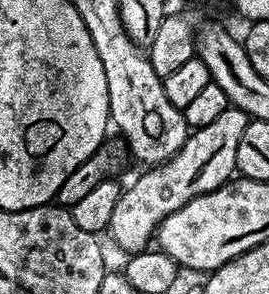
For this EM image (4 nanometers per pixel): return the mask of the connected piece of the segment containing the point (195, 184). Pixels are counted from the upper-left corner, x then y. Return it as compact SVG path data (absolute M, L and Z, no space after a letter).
M225 110L218 119L212 120L212 124L199 126L187 133L176 156L158 166L143 169L143 174L131 186L127 185L120 200L116 200L116 208L112 211L108 227L111 240L125 252L141 252L151 245L158 233L158 225L172 216L172 212L184 208L188 200L207 194L231 181L238 169L236 147L240 144L240 136L247 121L243 110Z

